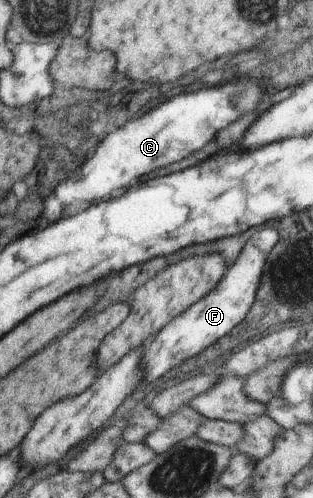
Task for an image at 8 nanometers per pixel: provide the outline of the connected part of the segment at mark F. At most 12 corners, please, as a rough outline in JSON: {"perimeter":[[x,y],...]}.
{"perimeter":[[258,230],[222,280],[146,344],[150,383],[247,319],[278,234]]}

